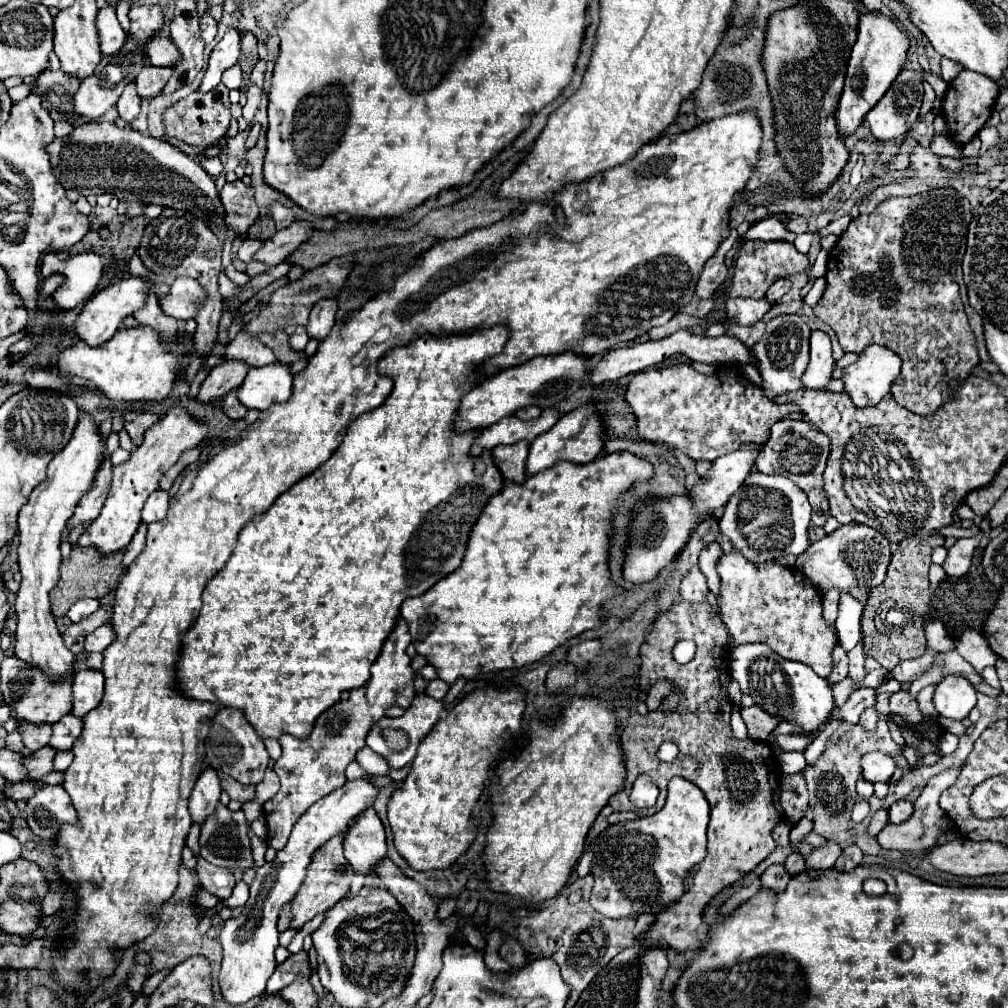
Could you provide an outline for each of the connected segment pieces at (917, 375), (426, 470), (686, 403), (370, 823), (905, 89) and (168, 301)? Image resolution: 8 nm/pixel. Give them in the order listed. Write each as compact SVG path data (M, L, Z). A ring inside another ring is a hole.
M934 188L908 198L888 198L870 216L858 216L830 252L826 290L814 306L816 318L826 322L838 336L844 352L856 352L870 344L890 348L902 358L902 374L890 394L898 404L916 414L934 414L954 398L950 382L962 382L980 362L976 340L968 324L956 282L956 268L966 250L966 232L972 220L970 202L954 188Z
M496 324L488 330L470 330L462 334L446 334L446 336L430 336L430 334L420 334L416 340L412 340L406 346L392 348L386 352L380 362L378 362L378 374L390 378L394 382L394 388L386 402L354 420L342 440L342 444L334 450L334 454L312 474L304 476L298 480L290 490L280 494L272 508L248 522L240 534L238 534L238 544L234 554L230 556L228 564L206 584L204 594L202 594L202 608L196 624L186 632L186 640L182 646L182 656L178 660L176 676L180 682L180 690L196 700L212 700L220 706L230 706L230 708L242 708L246 712L246 718L250 724L254 724L256 732L262 738L278 738L280 732L290 732L292 736L308 736L314 720L318 714L322 714L326 708L336 704L340 700L342 690L354 690L370 678L370 668L374 660L378 658L378 652L382 652L382 644L386 642L386 636L394 630L394 624L398 622L400 614L400 604L406 598L422 596L426 590L430 590L438 580L448 576L450 572L458 570L468 546L470 532L482 514L482 508L490 502L492 496L496 496L504 480L498 472L498 466L492 458L492 450L482 452L480 456L470 454L470 448L474 440L480 436L482 430L466 430L458 432L454 428L454 420L458 418L458 408L462 402L462 396L470 392L474 386L480 384L482 372L480 368L484 362L492 356L498 356L502 348L506 346L506 340L510 336L508 324Z
M688 364L634 374L626 390L626 402L634 410L638 436L642 440L668 444L694 460L710 462L738 450L744 442L764 444L776 420L800 410L796 404L774 404L764 396L762 388L742 380L736 368L718 368L714 376L704 376Z
M372 808L362 812L350 826L344 840L344 856L352 870L362 876L374 874L374 868L386 858L386 832Z
M902 70L882 100L868 112L866 122L876 140L896 140L910 132L922 104L924 76Z
M176 278L168 296L160 302L160 308L176 318L176 320L190 320L196 318L200 304L204 302L206 292L194 278Z

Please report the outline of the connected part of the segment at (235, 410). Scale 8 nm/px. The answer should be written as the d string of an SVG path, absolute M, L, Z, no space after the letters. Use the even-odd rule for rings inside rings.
M238 390L228 392L228 396L222 400L222 410L224 410L224 414L226 414L228 418L232 418L232 420L244 418L246 412L248 412L248 408L238 400Z

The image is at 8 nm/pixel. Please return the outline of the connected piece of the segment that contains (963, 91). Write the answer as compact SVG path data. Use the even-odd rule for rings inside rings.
M962 70L950 84L948 84L948 90L946 90L946 96L942 100L942 110L944 110L944 118L946 118L946 124L948 124L948 134L954 142L958 144L966 144L970 142L978 130L986 124L990 112L992 112L992 106L998 98L998 86L994 84L994 80L986 78L986 76L980 76L978 72L968 72L968 70Z

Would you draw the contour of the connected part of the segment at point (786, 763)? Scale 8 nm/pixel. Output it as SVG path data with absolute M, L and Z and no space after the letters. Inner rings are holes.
M784 752L784 754L778 758L778 764L780 764L780 770L782 770L784 774L800 772L802 768L806 768L806 760L804 760L802 752Z

